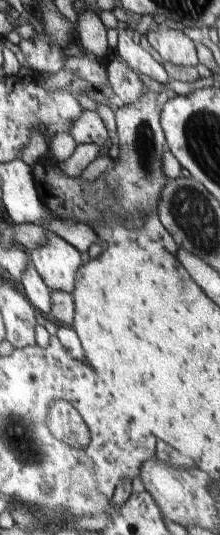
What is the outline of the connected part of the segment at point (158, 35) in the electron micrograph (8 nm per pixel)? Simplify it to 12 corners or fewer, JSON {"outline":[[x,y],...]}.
{"outline":[[152,24],[145,35],[160,61],[197,65],[196,43]]}

